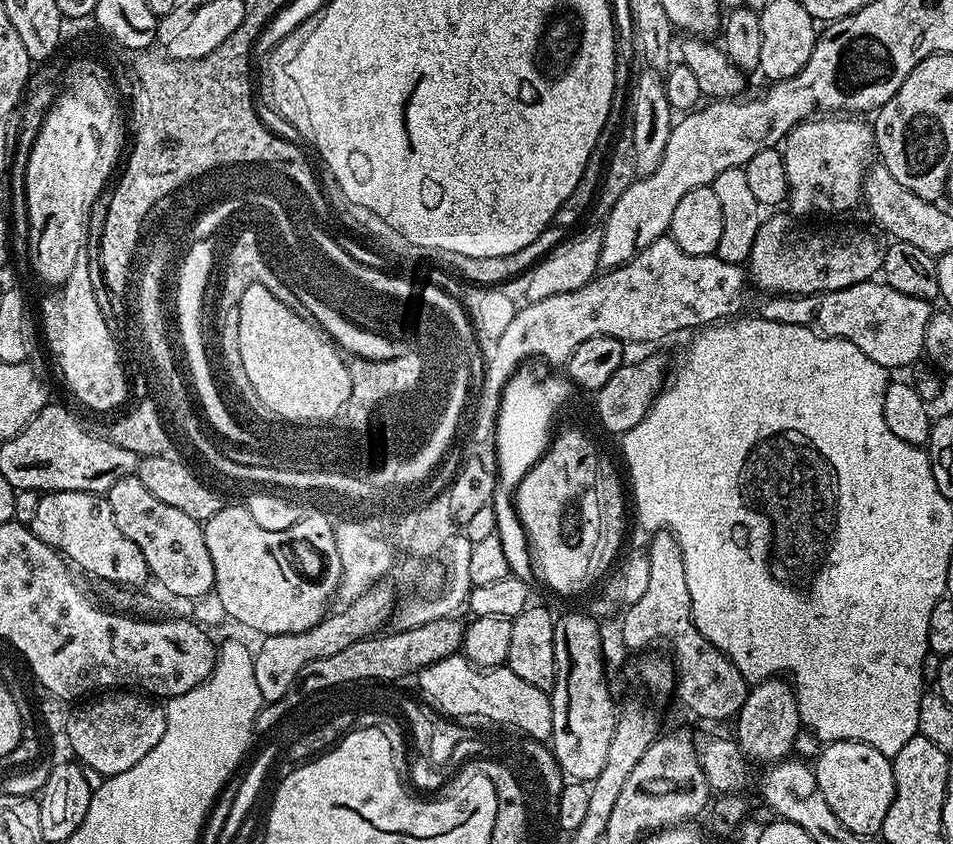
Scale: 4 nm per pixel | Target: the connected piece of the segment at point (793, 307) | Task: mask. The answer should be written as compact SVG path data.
M876 278L842 290L826 292L821 296L772 294L765 300L768 301L761 306L759 312L763 319L786 322L790 326L815 326L825 336L854 342L854 346L858 346L866 358L874 358L878 366L889 370L904 368L916 359L921 359L926 322L934 311L929 301L902 294Z

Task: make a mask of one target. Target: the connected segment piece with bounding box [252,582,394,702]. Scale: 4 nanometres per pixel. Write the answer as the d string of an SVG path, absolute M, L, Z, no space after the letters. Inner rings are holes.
M381 582L367 588L357 600L341 607L341 612L333 611L323 620L305 632L298 634L278 634L266 636L262 650L252 658L254 662L254 682L258 682L261 701L281 700L289 695L292 683L297 683L304 664L322 658L330 658L330 654L338 654L338 650L346 650L352 640L362 640L365 636L379 633L389 623L394 601L392 588L388 582Z

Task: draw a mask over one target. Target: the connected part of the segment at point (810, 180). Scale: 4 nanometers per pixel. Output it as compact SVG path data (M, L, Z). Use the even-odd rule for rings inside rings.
M844 114L809 118L784 137L782 155L788 179L786 204L793 208L791 211L797 217L808 216L811 212L848 212L861 207L864 176L876 152L873 125L864 120L867 119L849 118Z

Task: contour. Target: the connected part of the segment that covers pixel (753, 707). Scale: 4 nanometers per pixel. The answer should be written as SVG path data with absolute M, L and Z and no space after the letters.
M784 678L753 683L742 710L734 717L735 724L734 739L749 761L757 760L760 766L767 766L785 759L796 744L796 735L802 732L795 687Z

